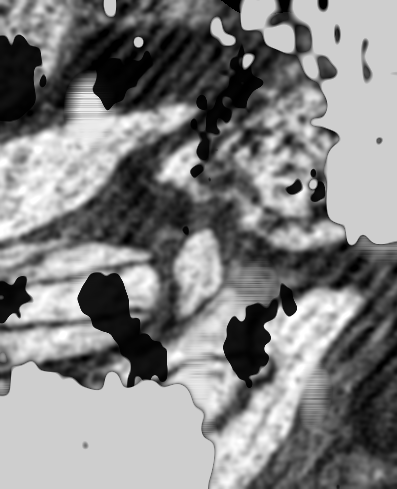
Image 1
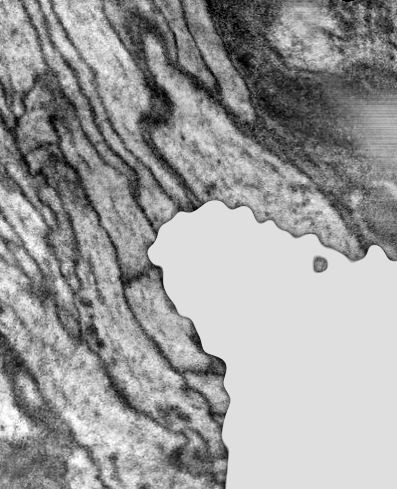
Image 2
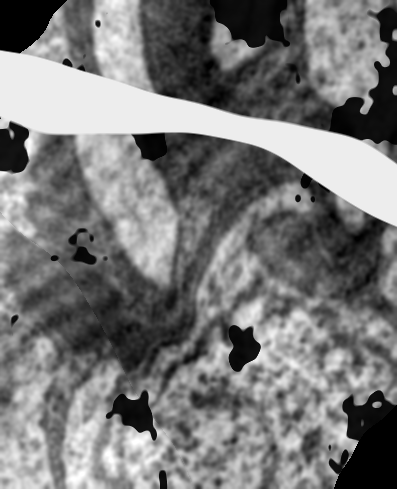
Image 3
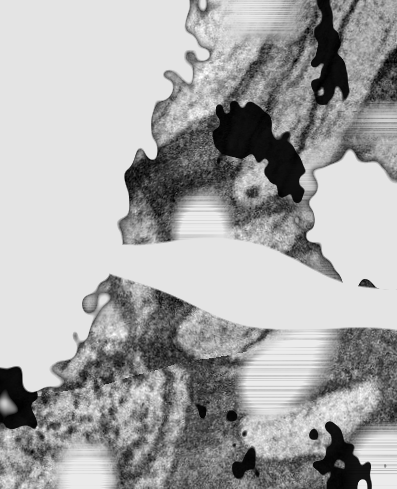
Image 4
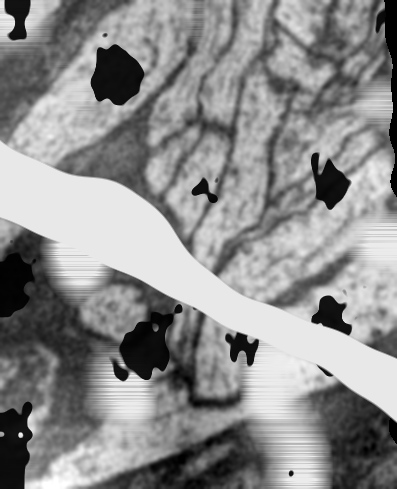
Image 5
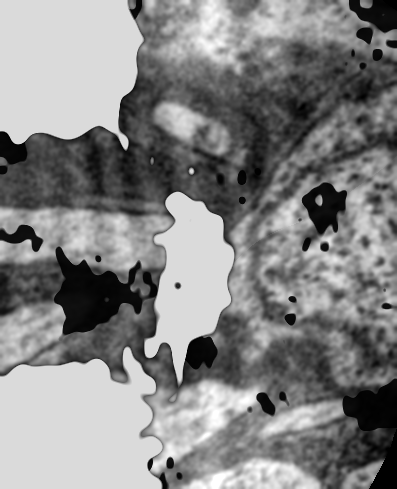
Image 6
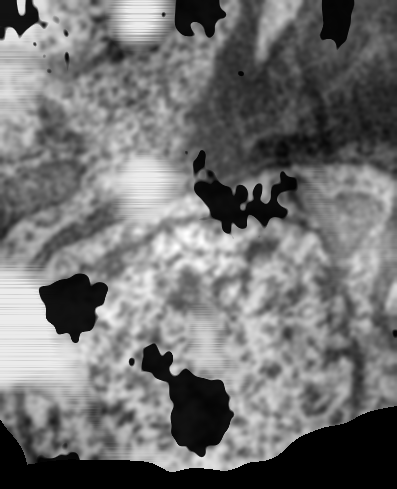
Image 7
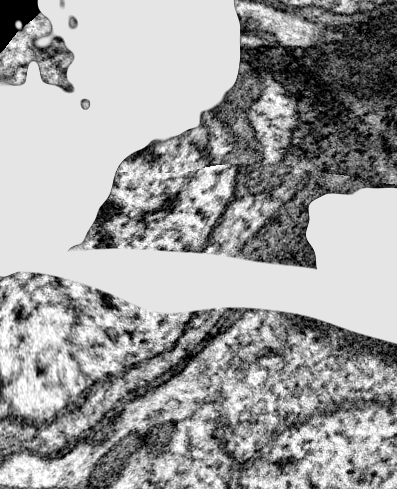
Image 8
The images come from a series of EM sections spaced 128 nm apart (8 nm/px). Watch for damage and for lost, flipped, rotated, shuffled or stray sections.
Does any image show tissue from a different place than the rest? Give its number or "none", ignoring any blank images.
none

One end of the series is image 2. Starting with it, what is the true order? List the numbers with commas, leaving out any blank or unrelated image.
2, 5, 1, 4, 6, 3, 7, 8

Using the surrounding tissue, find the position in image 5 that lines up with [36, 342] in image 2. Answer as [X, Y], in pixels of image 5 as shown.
[301, 262]

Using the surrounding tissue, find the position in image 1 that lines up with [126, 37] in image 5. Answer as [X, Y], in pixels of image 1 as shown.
[5, 181]

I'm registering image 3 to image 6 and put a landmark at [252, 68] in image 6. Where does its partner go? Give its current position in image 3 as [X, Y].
[20, 377]

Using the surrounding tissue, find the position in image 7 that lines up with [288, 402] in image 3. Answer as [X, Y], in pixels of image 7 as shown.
[241, 341]

